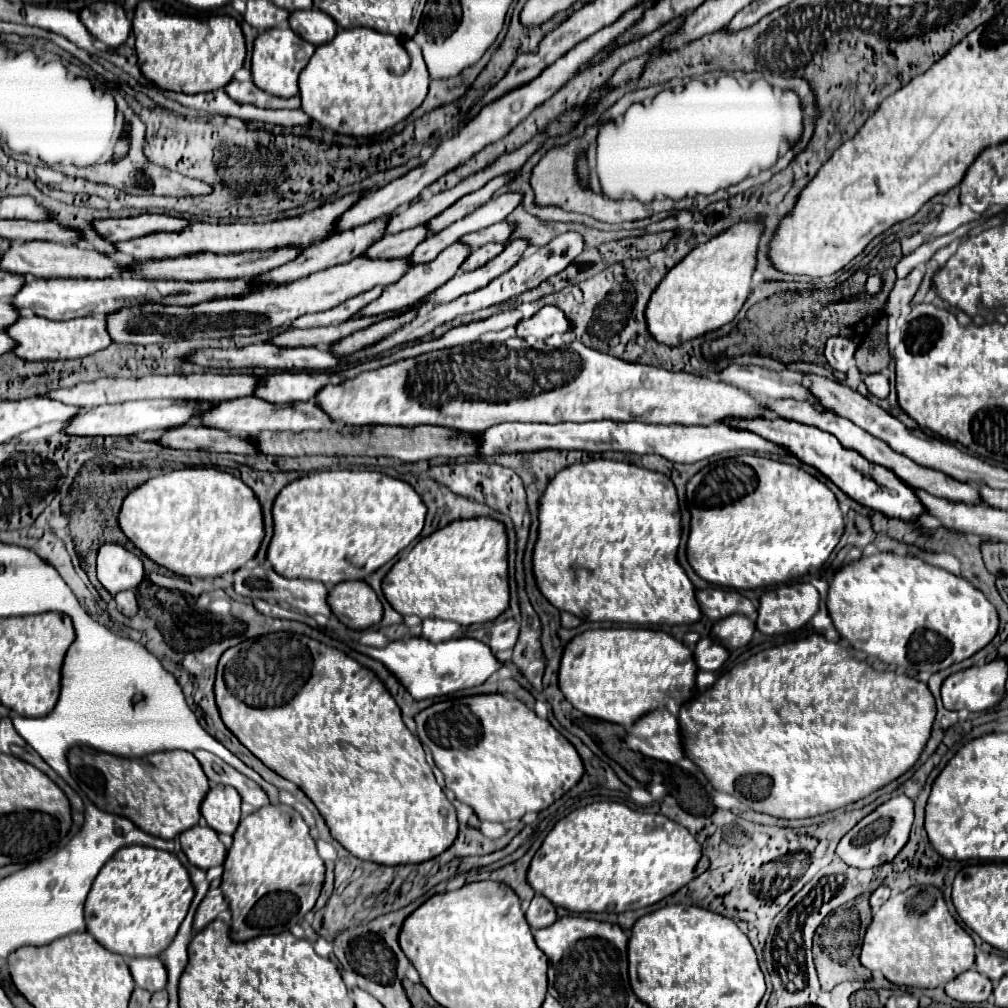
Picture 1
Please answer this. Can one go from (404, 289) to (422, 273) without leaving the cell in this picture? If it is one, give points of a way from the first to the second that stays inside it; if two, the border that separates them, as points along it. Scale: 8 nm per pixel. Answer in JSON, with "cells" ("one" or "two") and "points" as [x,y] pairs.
{"cells":"one","points":[[414,282]]}

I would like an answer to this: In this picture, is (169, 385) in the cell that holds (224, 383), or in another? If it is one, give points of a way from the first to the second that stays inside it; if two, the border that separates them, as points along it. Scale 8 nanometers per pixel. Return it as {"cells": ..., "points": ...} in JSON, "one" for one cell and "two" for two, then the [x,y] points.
{"cells":"one","points":[[196,386]]}

